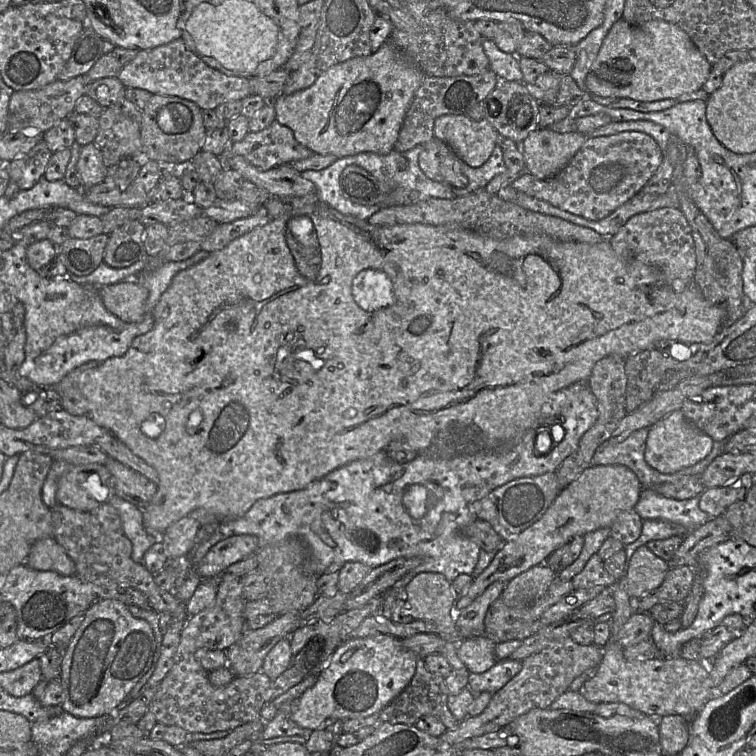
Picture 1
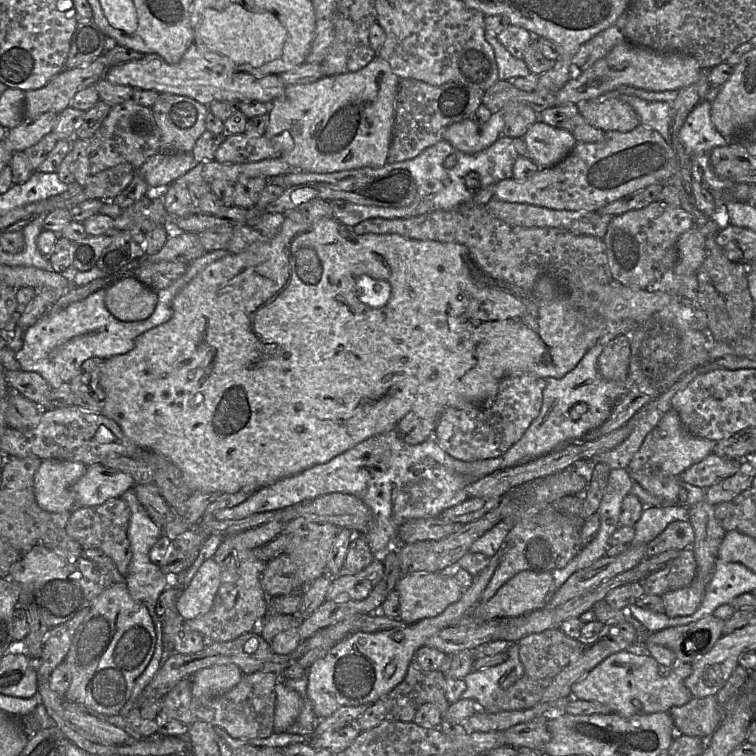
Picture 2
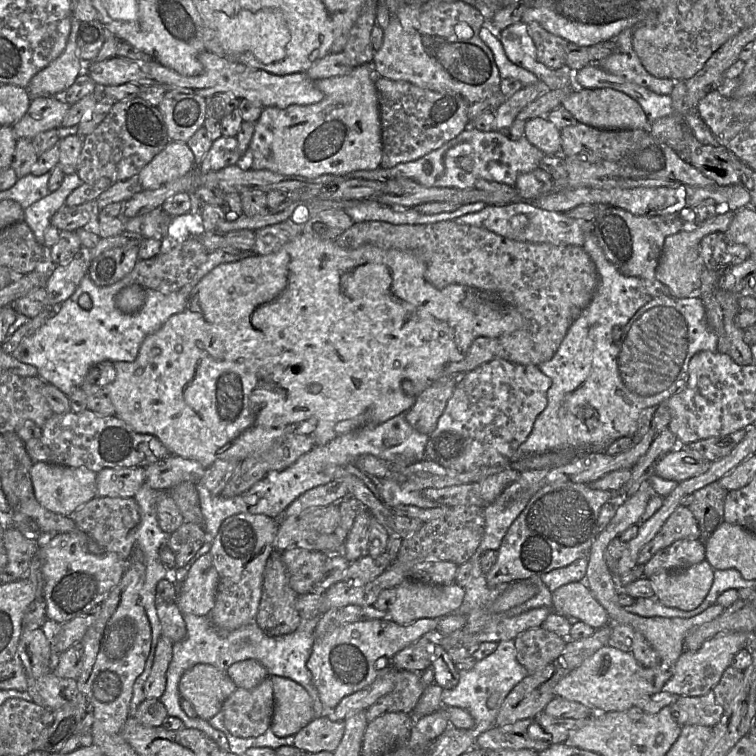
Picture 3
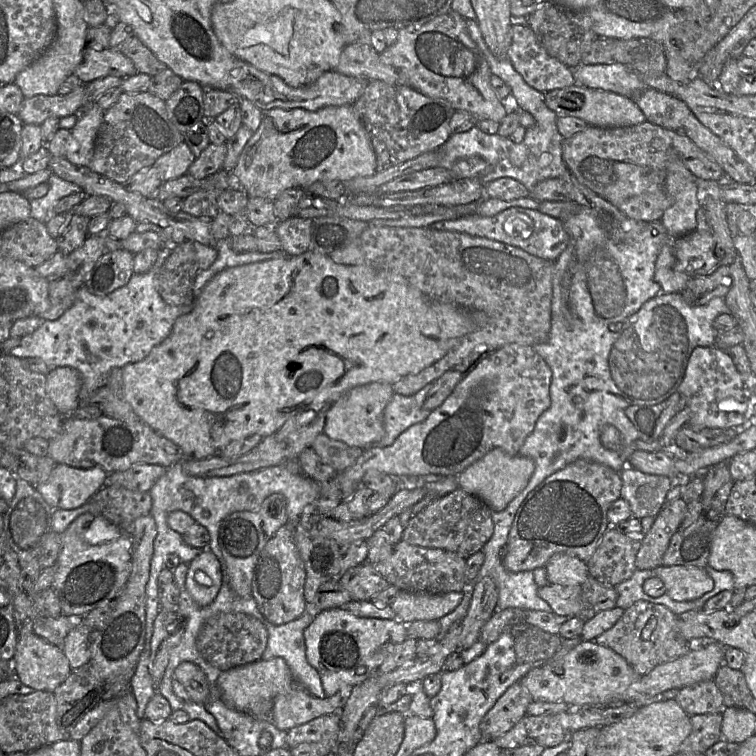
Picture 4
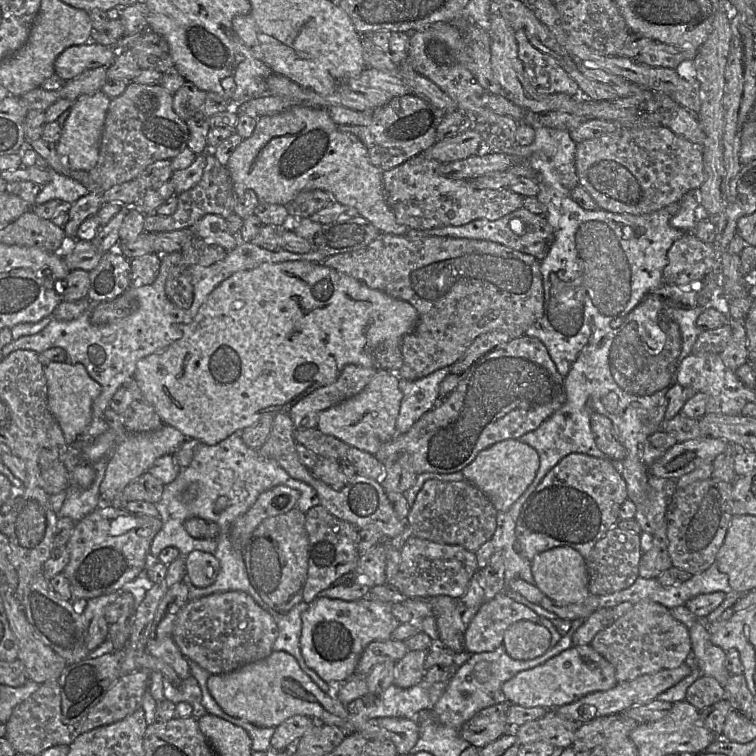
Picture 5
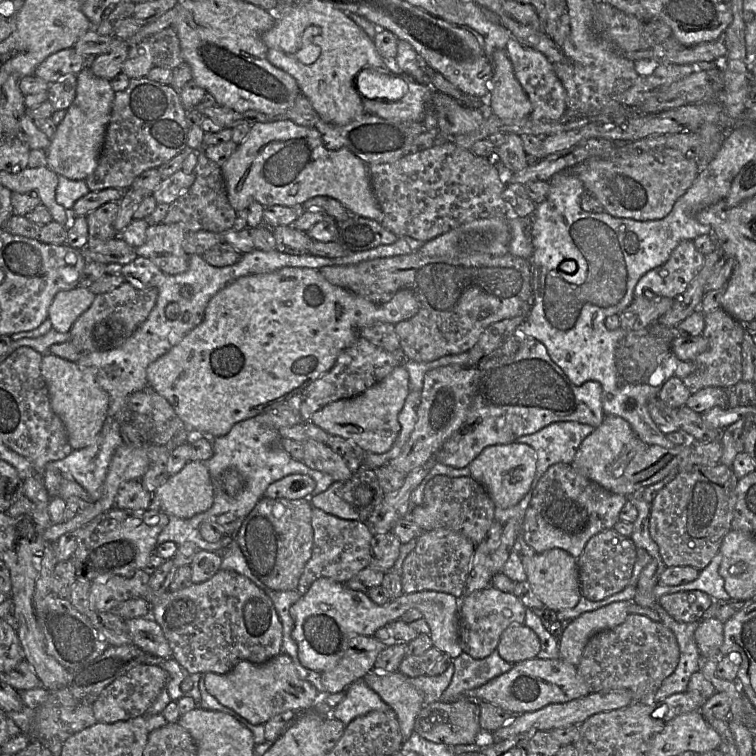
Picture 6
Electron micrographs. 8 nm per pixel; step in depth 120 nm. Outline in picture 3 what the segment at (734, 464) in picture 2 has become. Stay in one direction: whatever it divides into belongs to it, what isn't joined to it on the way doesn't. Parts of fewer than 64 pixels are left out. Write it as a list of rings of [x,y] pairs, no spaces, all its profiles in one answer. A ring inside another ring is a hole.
[[[677,446],[657,463],[654,475],[679,483],[706,472],[711,463],[697,451]]]

